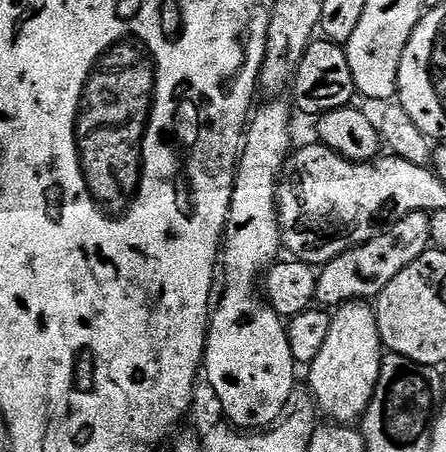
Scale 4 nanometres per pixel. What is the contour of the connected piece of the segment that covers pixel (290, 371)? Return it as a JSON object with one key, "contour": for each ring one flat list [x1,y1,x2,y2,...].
{"contour":[[270,100,267,106,259,105,246,127,238,170,234,173,230,219,226,222,224,245,220,251,220,262,224,270,226,266,226,291,213,307,210,331,206,333,205,381,206,378,210,381,210,386,226,413,225,421,243,432,261,432,275,425,287,413,291,405,290,397,294,394,296,363,292,356,292,344,288,340,287,323,260,293,260,279,274,265,283,249,282,229,278,227,278,184,284,177,286,163,292,154,291,107,287,103,286,107,284,103,274,101,278,100]]}

